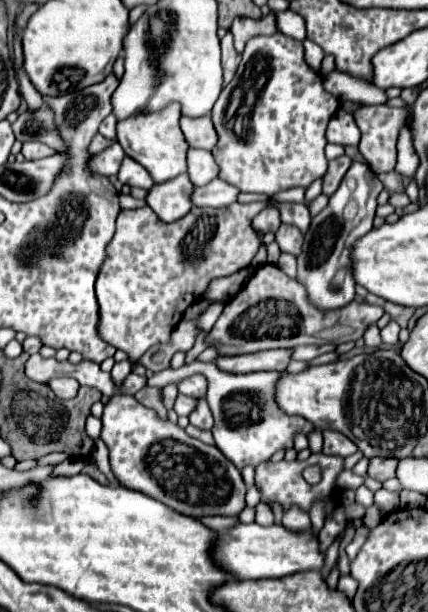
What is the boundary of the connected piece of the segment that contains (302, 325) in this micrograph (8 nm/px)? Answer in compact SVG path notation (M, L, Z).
M262 265L246 287L224 307L220 319L206 337L220 355L244 355L264 349L292 349L298 345L348 343L358 341L364 331L384 315L382 307L356 303L338 311L318 311L306 301L306 291L300 283L282 273L276 265Z

